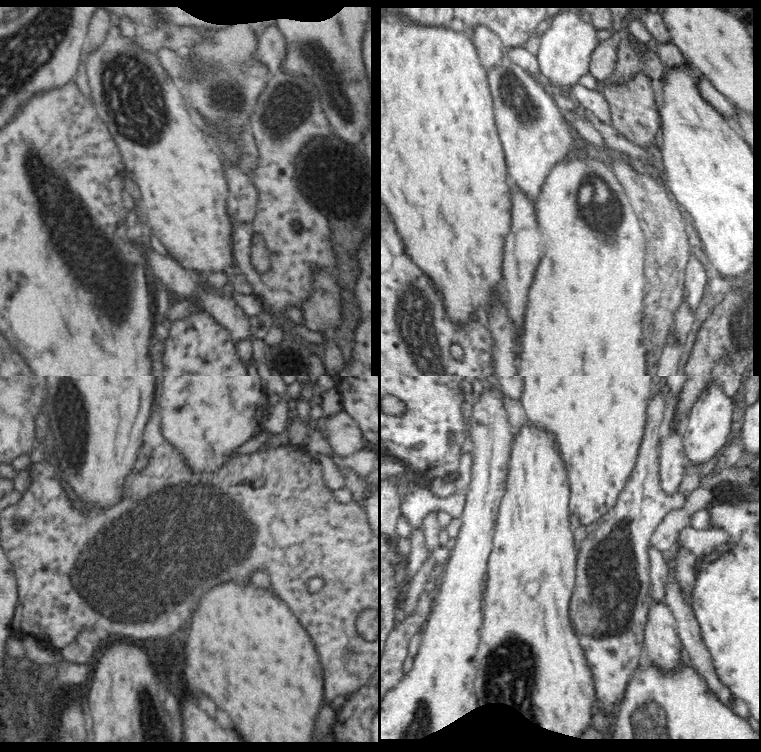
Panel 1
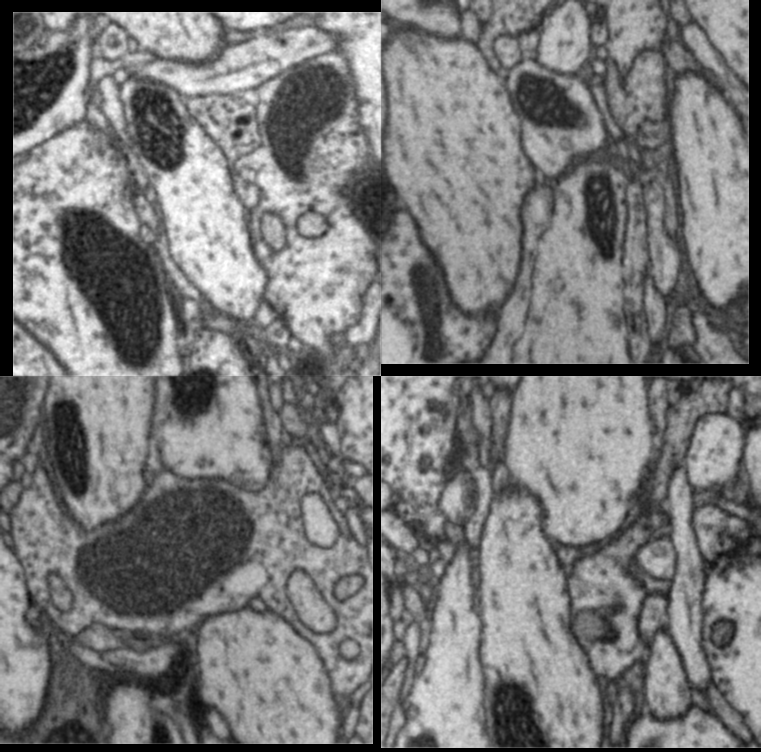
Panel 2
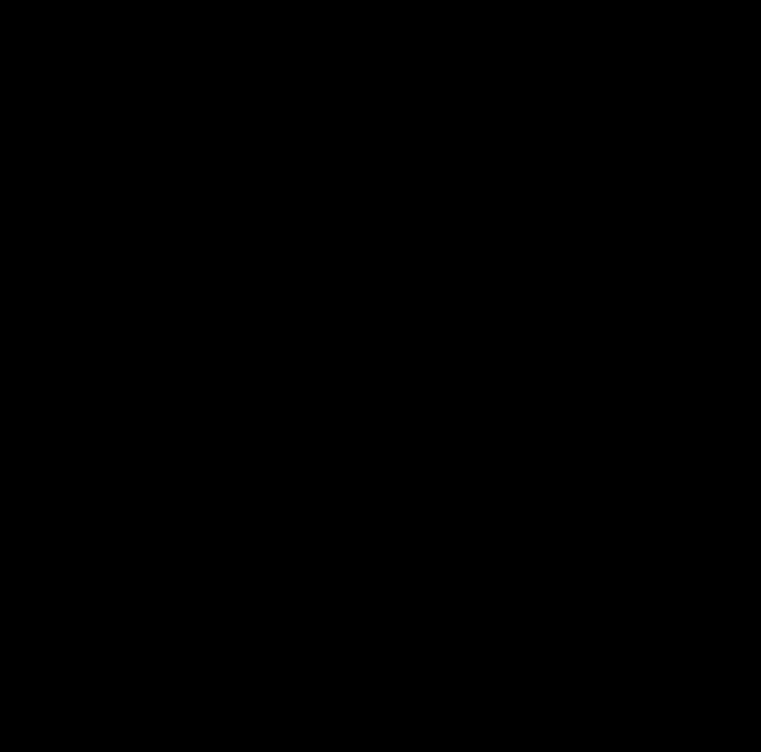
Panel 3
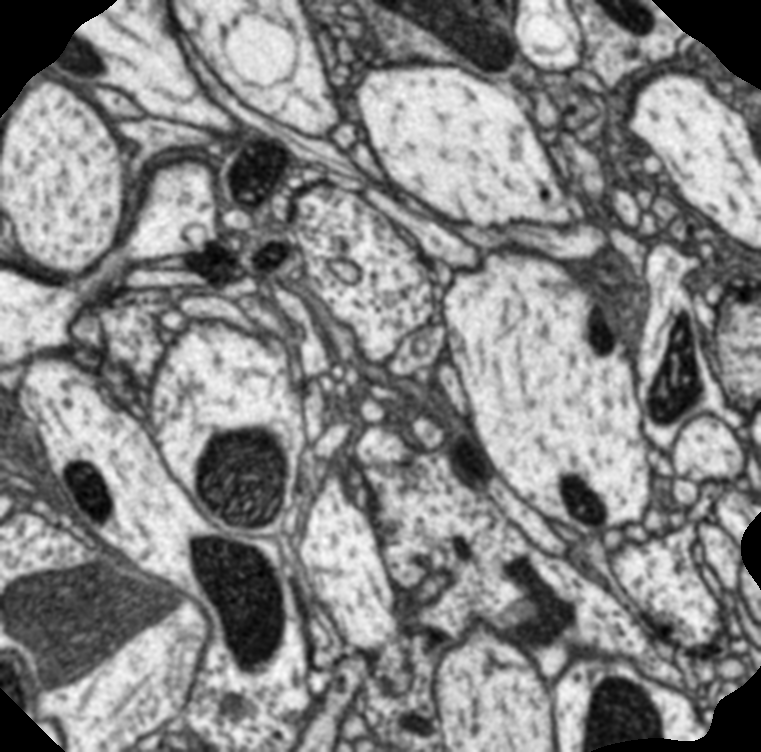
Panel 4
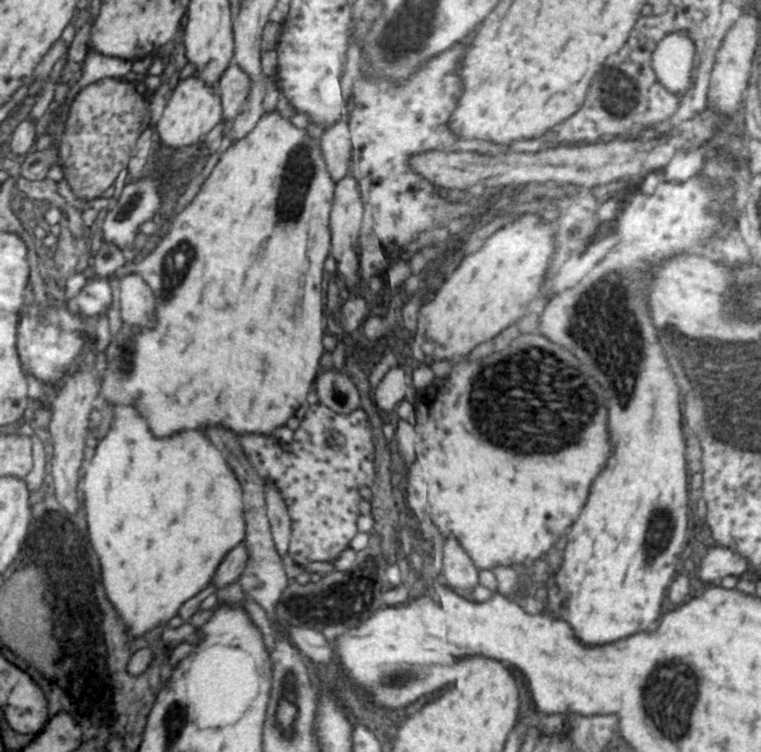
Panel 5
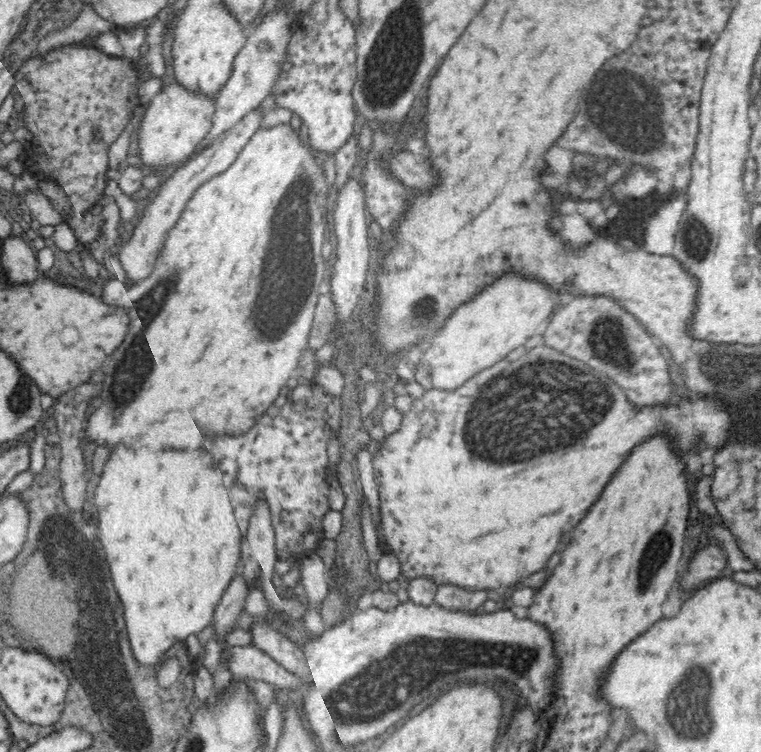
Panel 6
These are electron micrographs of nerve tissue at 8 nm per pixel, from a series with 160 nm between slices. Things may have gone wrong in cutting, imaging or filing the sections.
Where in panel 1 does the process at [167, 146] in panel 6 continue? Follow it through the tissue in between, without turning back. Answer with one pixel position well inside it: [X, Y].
[565, 50]

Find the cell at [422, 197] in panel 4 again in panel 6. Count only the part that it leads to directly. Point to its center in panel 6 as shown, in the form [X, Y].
[169, 526]

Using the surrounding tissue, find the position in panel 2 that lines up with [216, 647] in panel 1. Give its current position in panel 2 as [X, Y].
[219, 645]

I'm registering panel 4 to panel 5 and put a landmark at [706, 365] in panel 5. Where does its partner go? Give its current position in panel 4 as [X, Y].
[145, 600]

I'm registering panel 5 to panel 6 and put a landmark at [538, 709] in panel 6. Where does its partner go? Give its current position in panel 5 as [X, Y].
[537, 705]

